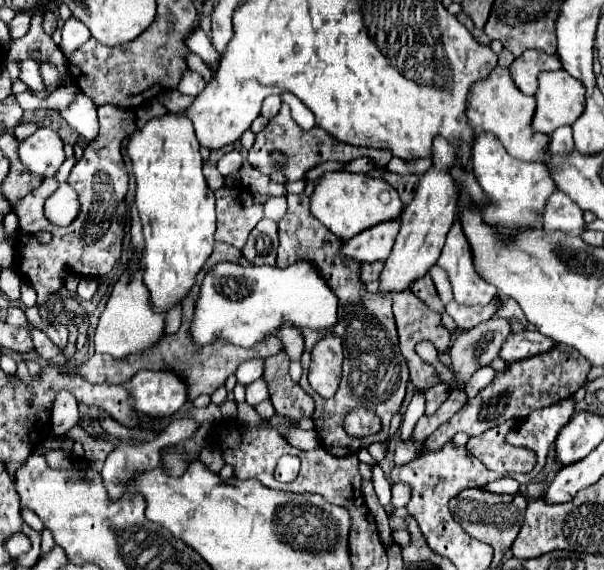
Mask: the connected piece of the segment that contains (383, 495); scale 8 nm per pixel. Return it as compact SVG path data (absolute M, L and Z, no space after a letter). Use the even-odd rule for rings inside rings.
M378 463L376 465L373 465L373 467L371 468L372 468L372 473L373 473L372 482L373 482L373 486L374 486L376 495L381 505L386 506L391 501L392 484L385 477L383 470Z

